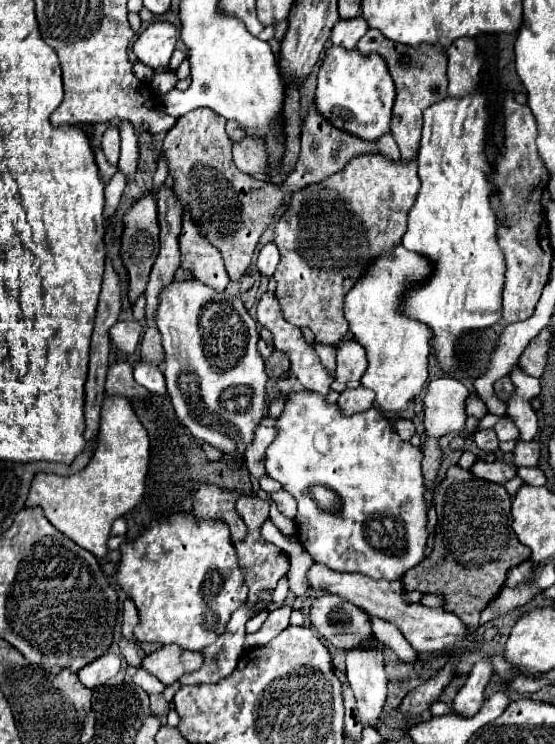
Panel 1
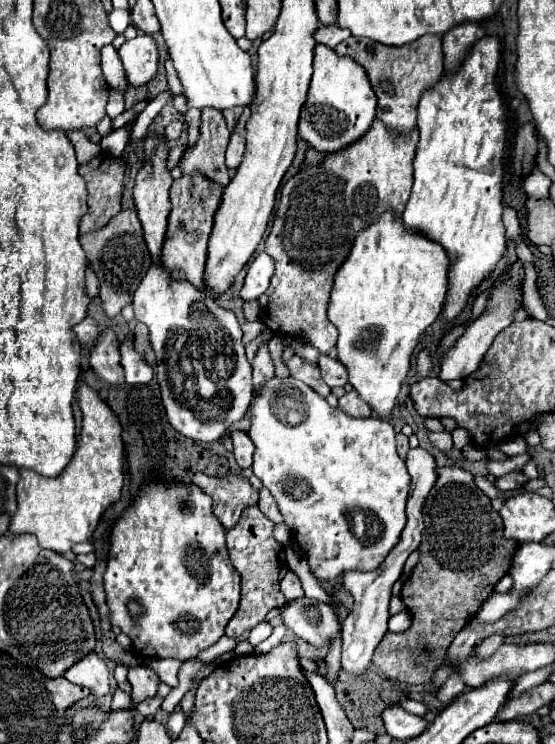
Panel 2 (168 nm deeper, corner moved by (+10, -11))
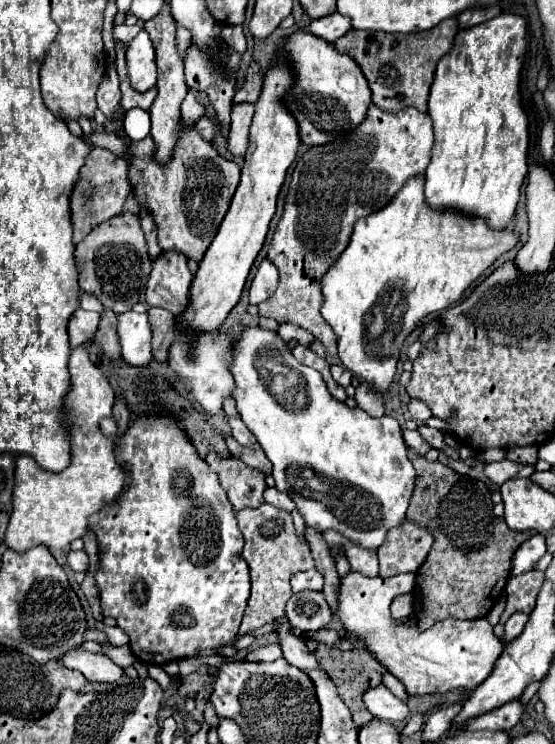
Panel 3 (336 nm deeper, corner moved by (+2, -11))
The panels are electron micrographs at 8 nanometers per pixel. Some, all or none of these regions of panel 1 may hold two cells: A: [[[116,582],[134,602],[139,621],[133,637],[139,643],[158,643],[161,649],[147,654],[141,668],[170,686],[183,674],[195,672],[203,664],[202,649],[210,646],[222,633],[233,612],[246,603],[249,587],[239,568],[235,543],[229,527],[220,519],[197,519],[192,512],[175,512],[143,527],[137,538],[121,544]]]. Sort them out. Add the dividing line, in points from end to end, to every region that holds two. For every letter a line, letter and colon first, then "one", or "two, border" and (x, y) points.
A: two, border (162, 645), (176, 643), (183, 649), (200, 652)

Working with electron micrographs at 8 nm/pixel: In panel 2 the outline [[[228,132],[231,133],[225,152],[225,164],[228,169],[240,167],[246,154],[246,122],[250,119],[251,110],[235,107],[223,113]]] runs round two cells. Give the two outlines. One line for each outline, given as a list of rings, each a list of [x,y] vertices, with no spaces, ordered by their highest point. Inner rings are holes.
[[[235,107],[235,110],[227,110],[226,113],[223,113],[229,133],[232,134],[236,128],[236,123],[238,123],[238,119],[240,119],[241,113],[243,113],[243,109],[241,107]]]
[[[243,109],[236,128],[232,132],[228,146],[225,152],[225,164],[228,169],[236,169],[240,167],[244,155],[246,154],[246,122],[250,119],[251,110]]]

